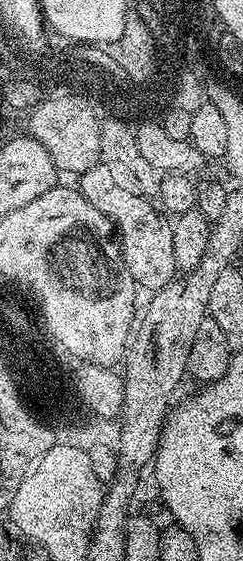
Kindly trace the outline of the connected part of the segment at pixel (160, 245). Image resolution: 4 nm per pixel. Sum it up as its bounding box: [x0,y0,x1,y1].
[76,165,179,292]

